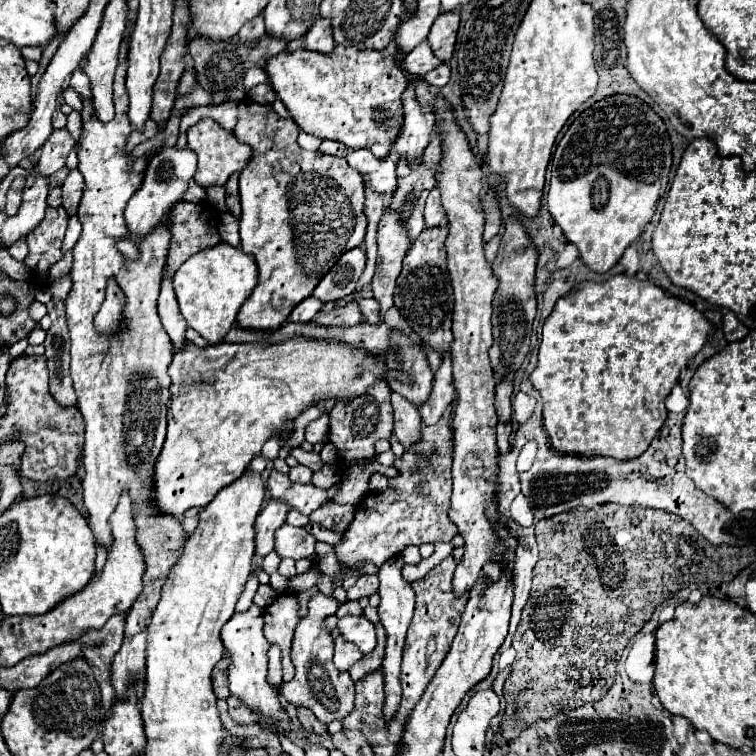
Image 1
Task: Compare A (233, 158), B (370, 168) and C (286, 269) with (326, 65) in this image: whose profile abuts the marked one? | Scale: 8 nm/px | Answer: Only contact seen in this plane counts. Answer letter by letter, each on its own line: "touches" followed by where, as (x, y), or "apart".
A: apart
B: touches (370, 152)
C: touches (295, 122)

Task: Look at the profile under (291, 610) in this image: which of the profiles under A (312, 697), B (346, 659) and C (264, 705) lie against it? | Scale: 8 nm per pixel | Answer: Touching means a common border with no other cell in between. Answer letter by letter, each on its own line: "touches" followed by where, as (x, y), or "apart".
A: touches (289, 654)
B: apart
C: touches (263, 626)

